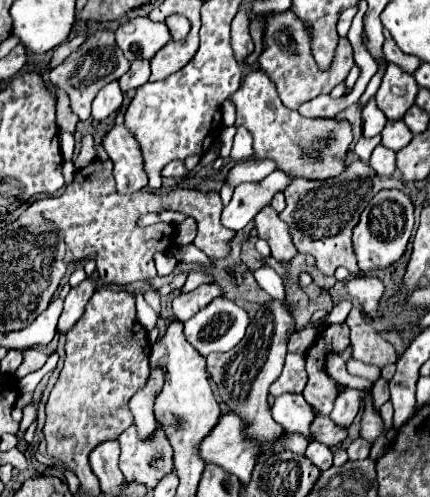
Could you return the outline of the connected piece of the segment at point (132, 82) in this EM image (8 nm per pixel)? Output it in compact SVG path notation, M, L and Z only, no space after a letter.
M136 60L136 62L132 62L130 70L118 82L120 82L122 92L128 92L128 90L134 90L140 84L148 82L148 78L150 78L150 62L148 60Z

